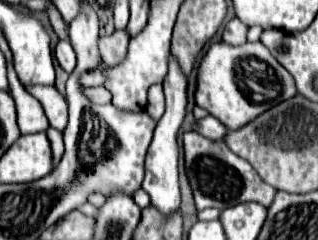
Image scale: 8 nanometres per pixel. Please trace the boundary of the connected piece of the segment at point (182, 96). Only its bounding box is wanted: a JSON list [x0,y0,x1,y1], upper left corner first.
[142,56,186,214]

